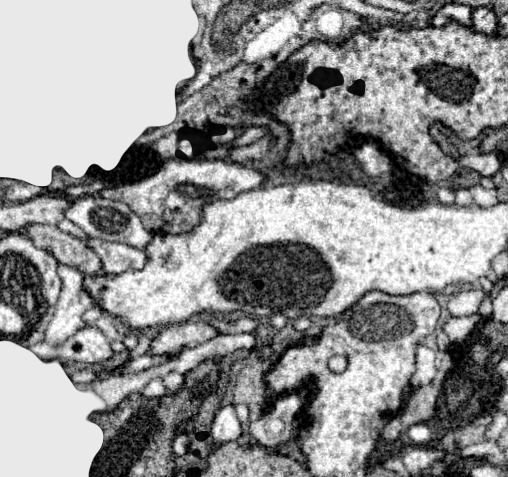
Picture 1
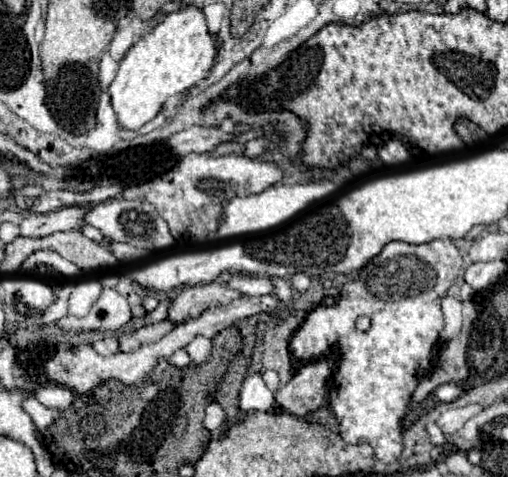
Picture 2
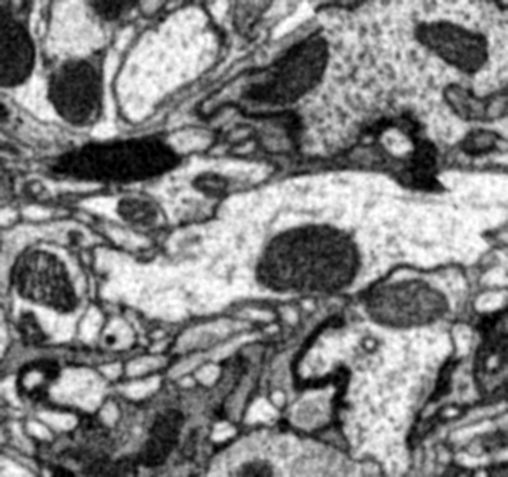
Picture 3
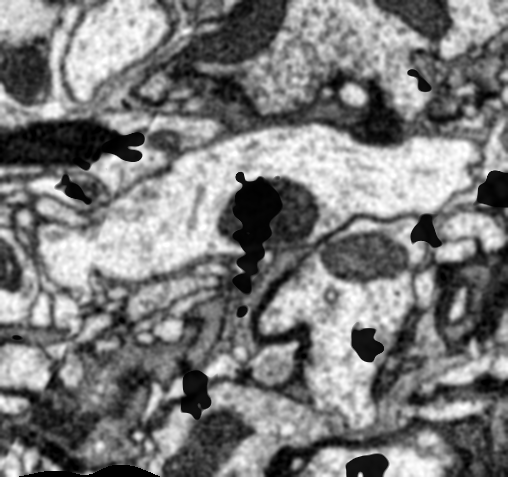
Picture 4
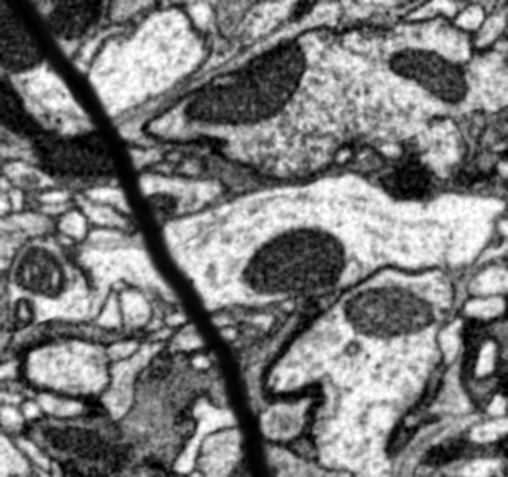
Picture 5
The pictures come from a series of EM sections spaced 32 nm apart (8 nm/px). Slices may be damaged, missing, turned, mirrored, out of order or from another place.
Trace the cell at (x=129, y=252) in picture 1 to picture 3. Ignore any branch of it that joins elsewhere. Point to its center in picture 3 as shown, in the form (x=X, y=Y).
(x=143, y=247)

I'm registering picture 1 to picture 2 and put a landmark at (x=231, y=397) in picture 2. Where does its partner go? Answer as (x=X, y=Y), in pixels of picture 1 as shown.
(x=200, y=425)

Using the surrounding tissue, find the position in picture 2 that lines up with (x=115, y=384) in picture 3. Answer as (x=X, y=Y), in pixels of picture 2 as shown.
(x=107, y=361)

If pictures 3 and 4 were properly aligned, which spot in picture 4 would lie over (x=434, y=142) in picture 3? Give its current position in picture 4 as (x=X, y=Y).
(x=400, y=108)

